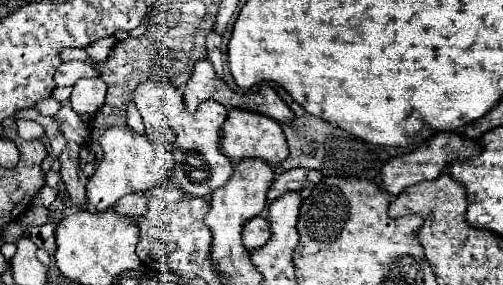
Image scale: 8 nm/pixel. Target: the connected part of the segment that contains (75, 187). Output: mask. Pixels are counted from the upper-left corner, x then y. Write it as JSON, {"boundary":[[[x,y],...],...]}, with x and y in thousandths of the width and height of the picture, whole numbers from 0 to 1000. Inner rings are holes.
{"boundary":[[[135,498],[129,530],[121,537],[121,628],[129,642],[133,677],[141,684],[141,712],[165,719],[169,712],[169,649],[173,621],[157,579],[159,512],[145,498]]]}

